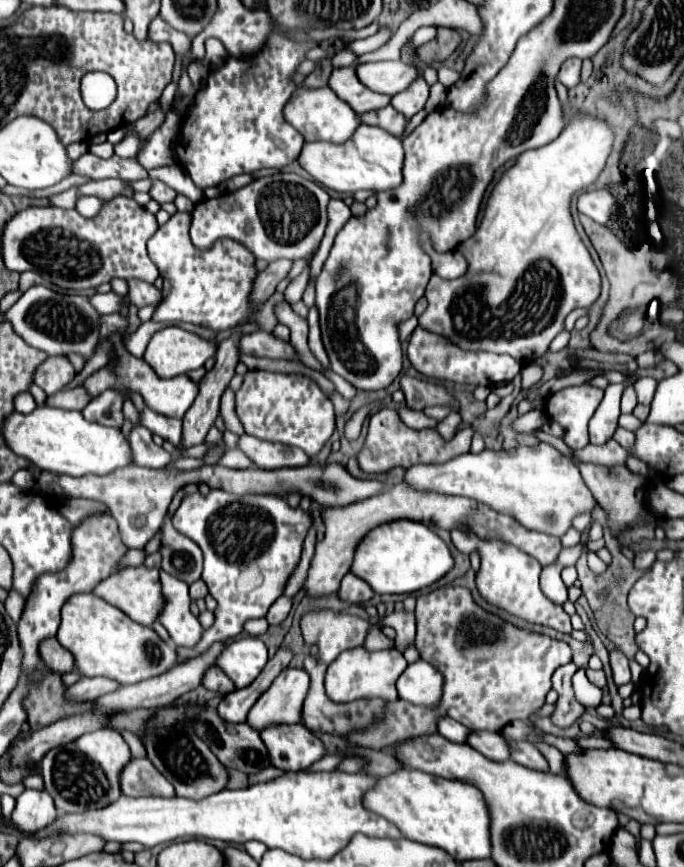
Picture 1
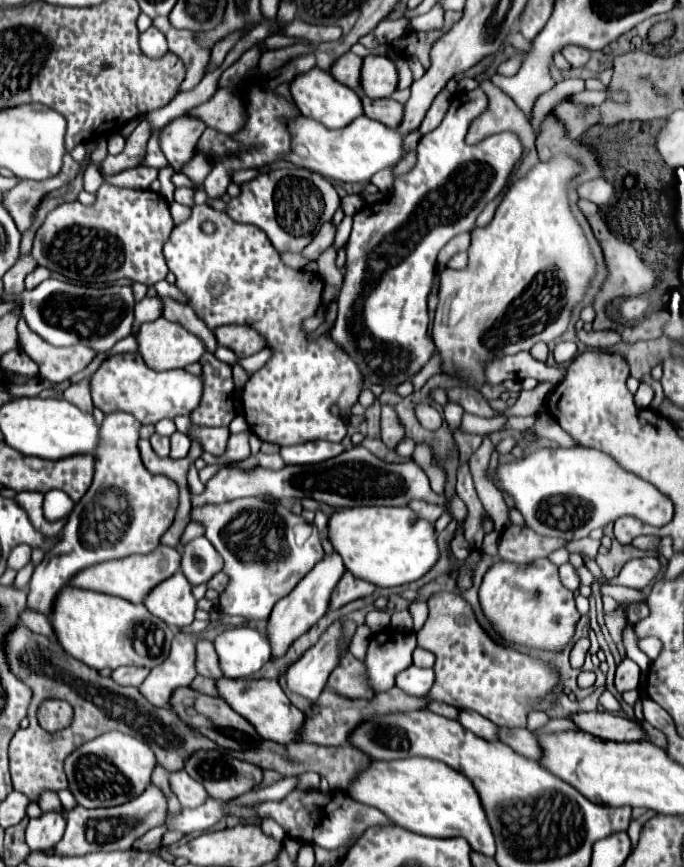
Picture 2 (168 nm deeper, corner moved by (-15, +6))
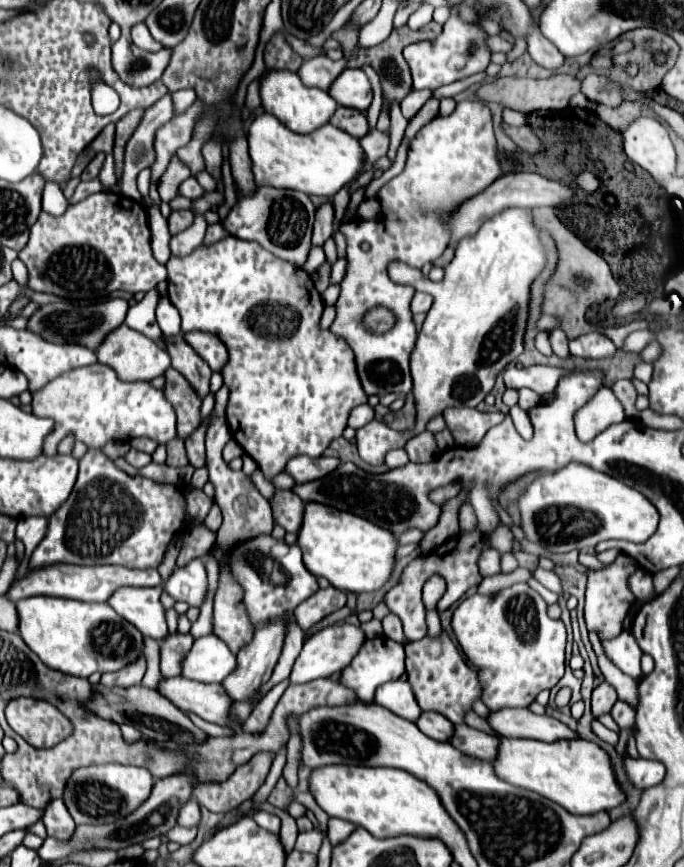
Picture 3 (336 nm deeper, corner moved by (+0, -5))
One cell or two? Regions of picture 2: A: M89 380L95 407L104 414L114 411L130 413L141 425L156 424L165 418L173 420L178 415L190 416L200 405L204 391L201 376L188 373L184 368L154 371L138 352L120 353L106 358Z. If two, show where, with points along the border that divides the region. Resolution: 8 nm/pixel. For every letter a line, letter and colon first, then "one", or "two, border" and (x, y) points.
A: one

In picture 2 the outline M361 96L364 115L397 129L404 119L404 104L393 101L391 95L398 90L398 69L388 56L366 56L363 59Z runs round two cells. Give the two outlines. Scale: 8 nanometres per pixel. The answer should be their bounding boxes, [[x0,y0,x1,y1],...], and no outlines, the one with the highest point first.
[[361,56,398,98],[361,95,404,129]]

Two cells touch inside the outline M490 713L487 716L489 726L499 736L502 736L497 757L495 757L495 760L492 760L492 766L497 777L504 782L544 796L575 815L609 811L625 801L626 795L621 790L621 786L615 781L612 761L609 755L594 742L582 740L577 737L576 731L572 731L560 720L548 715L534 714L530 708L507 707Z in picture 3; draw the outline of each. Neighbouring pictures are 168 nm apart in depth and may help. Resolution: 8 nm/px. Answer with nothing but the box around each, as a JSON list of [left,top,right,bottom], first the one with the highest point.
[[487,708,576,742],[492,737,626,815]]

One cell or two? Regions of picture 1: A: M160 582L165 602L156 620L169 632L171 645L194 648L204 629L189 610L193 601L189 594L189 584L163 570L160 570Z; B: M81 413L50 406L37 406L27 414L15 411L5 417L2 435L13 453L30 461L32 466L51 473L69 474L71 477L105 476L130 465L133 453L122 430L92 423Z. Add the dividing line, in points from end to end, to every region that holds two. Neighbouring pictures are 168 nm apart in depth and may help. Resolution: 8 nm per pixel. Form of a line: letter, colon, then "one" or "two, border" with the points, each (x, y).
A: one
B: one

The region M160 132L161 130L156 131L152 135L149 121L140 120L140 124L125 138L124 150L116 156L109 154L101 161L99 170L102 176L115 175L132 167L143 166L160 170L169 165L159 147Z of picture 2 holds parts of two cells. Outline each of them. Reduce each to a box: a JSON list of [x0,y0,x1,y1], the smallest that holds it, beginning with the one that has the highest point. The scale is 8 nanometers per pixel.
[[99,120,151,176],[140,130,169,170]]

